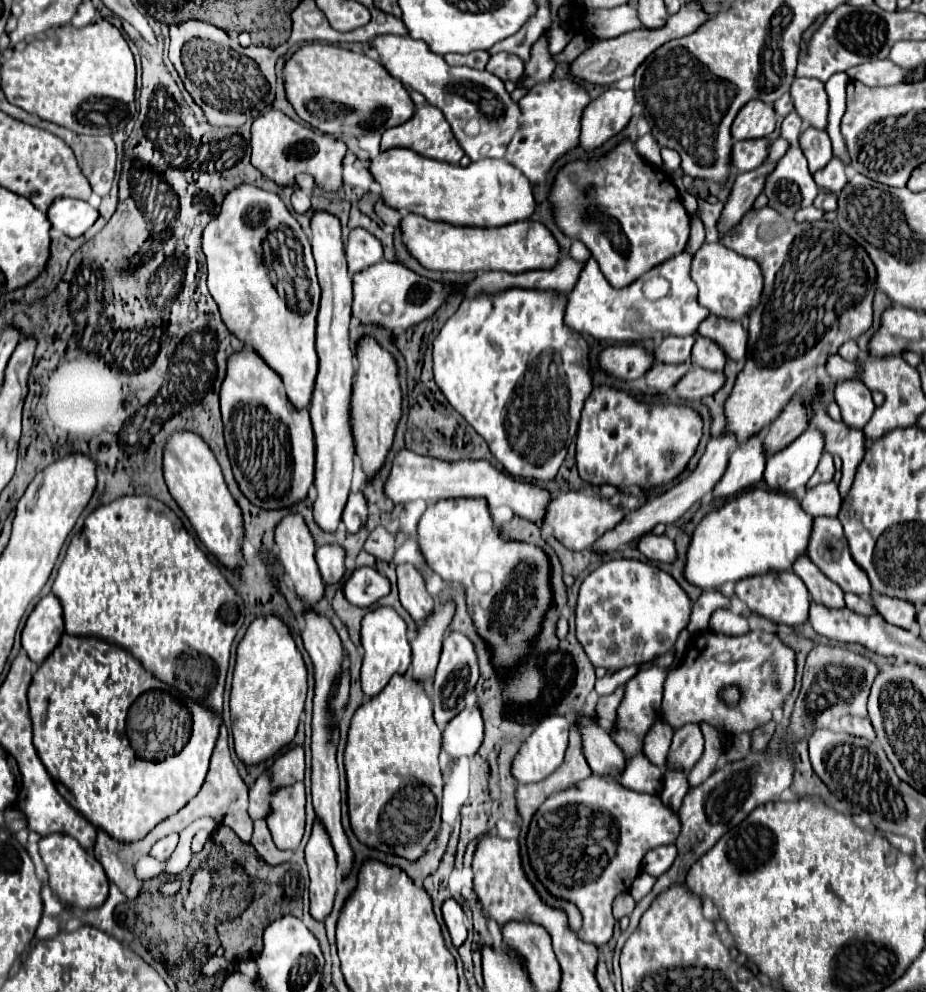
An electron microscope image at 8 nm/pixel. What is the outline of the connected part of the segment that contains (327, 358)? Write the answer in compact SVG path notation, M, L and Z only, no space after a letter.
M324 211L312 215L312 251L318 269L318 281L322 289L318 327L316 327L316 351L320 369L316 377L316 389L310 405L310 417L316 441L316 477L314 485L318 497L314 501L314 521L324 533L334 533L342 519L342 511L350 493L352 461L354 461L354 439L350 431L350 387L354 375L354 359L350 351L350 309L352 309L352 279L346 269L342 227L340 221Z

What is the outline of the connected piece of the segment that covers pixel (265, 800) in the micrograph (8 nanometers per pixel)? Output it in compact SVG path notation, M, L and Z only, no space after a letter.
M294 747L280 755L250 787L248 815L252 819L266 819L272 811L272 797L278 789L294 785L304 779L304 749Z

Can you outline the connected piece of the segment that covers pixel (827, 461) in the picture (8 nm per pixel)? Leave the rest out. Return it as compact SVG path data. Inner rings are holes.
M824 453L824 455L822 455L822 459L820 459L820 463L818 463L818 467L816 467L816 471L814 471L814 475L812 475L812 477L810 477L810 481L806 483L806 489L816 487L818 483L832 481L832 477L834 477L834 463L832 463L832 455L830 455L830 453Z

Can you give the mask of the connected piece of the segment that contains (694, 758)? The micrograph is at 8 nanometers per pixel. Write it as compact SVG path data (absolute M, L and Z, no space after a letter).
M684 725L674 731L672 747L668 753L668 767L678 765L678 769L686 769L686 773L698 763L704 751L704 737L698 725Z

